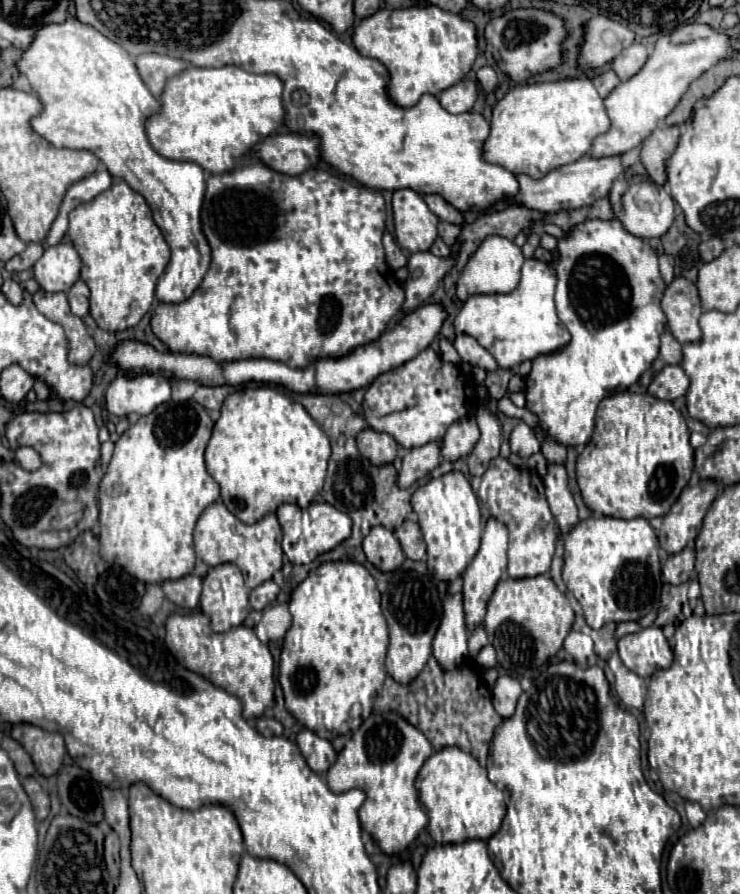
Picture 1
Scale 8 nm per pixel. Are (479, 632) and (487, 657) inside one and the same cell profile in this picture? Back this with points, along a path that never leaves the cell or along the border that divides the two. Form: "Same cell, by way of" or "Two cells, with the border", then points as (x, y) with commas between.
Two cells, with the border (475, 658), (476, 655), (481, 651), (481, 648), (483, 648), (483, 646), (486, 646), (488, 643)

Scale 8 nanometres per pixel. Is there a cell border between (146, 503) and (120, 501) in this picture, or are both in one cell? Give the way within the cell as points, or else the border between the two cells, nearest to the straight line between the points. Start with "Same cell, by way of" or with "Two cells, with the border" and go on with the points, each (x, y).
Same cell, by way of (125, 507)

